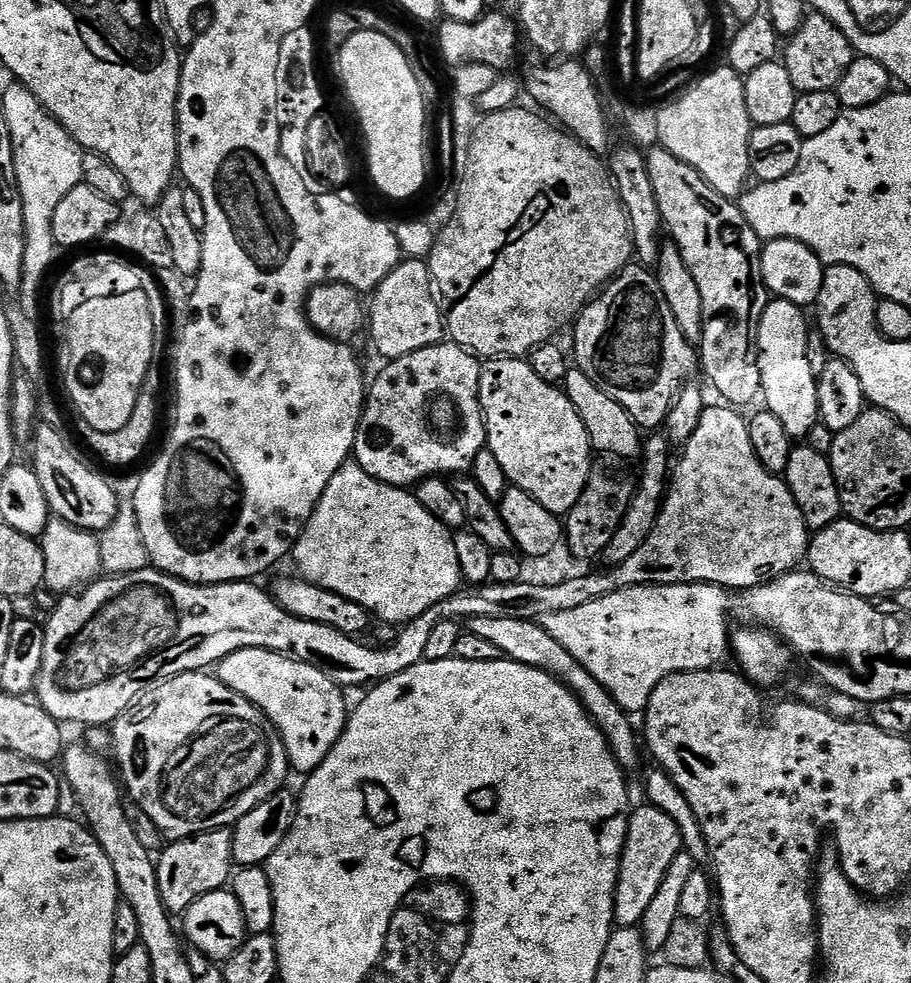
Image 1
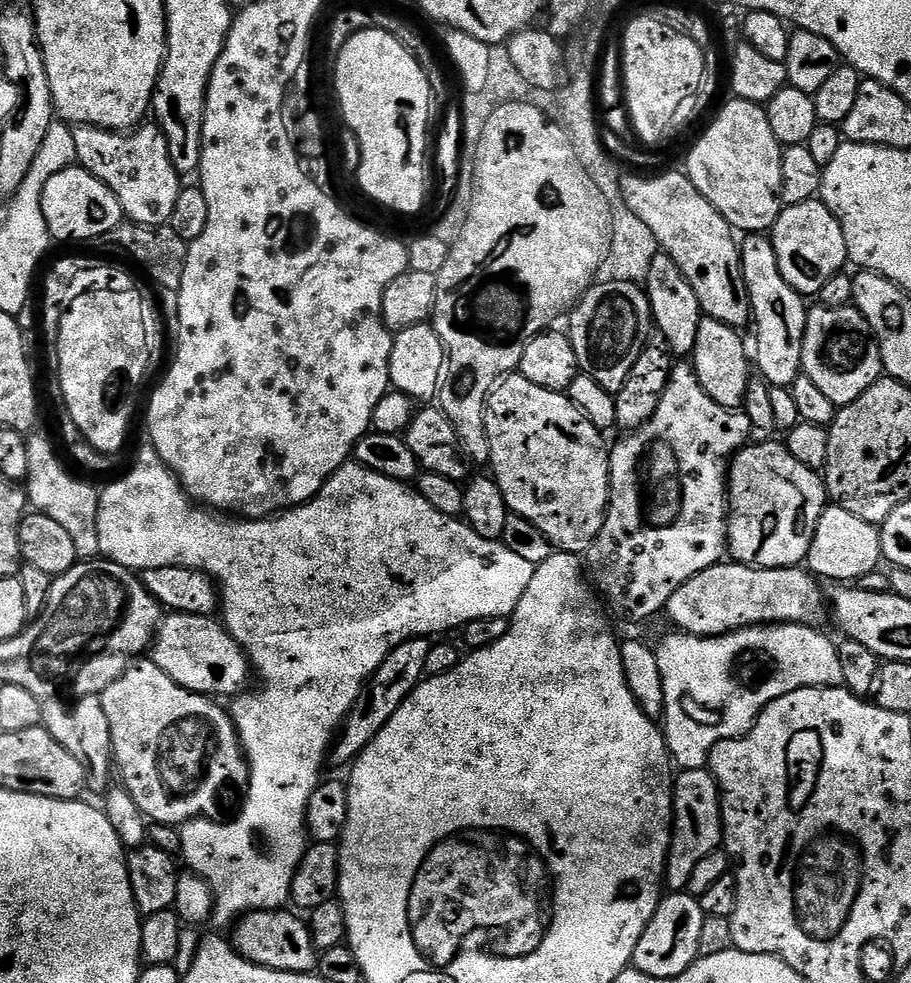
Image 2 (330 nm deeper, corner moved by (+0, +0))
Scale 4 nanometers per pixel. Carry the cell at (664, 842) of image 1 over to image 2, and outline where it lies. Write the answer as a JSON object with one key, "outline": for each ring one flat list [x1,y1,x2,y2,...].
{"outline":[[707,767,681,771,672,785,672,841,664,867,664,888,669,893,687,889,694,866,721,847,724,823,720,817,720,787]]}

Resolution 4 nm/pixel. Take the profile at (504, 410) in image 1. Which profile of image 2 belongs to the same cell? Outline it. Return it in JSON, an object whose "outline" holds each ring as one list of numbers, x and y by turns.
{"outline":[[519,374,505,376,492,389,487,402,484,417,490,442,490,472,502,490,509,513,534,522,534,526,546,534,553,549,587,553,594,538,598,538,604,515,608,513,610,448,607,443,604,445,605,437,565,393,534,386,534,382]]}

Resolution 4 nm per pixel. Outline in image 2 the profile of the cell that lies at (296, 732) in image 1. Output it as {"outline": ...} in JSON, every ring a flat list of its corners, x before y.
{"outline":[[174,612,165,615,156,629,150,659,178,686,209,698,235,698,245,691,250,680,250,665,239,642,219,619,198,614]]}

